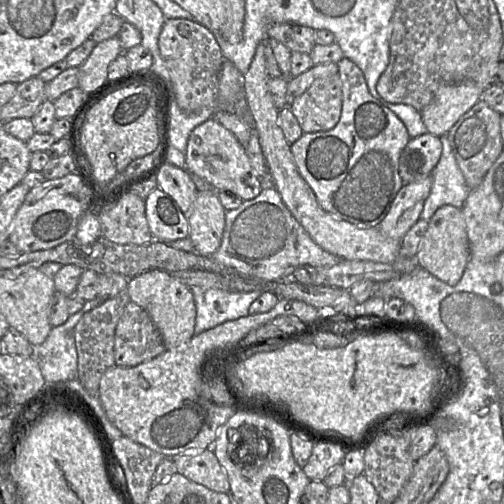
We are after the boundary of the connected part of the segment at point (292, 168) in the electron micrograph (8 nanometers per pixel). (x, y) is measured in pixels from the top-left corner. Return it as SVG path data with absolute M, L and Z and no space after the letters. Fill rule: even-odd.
M265 41L258 44L249 70L244 74L244 95L268 169L274 179L274 186L283 202L310 237L324 250L347 260L369 260L380 263L395 261L401 254L400 241L389 238L378 227L360 228L325 211L318 203L312 188L301 176L291 145L279 125L279 109L274 105L268 90L270 76L266 68L265 44Z

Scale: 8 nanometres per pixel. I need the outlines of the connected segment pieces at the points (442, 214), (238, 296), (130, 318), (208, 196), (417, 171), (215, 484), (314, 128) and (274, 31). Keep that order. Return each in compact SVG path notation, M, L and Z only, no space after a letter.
M443 205L428 221L425 237L415 255L417 265L439 280L455 285L461 279L469 258L469 241L462 211L451 205Z
M200 286L189 288L192 291L196 307L194 335L226 321L249 315L250 305L264 292L264 289L250 292L229 292Z
M130 300L115 330L115 365L134 367L165 351L162 336L149 314Z
M198 191L188 211L188 237L196 253L211 256L219 248L225 228L225 213L217 191Z
M430 133L411 138L399 159L399 175L405 184L428 177L442 153L442 143L438 136Z
M211 442L205 450L187 449L173 459L178 473L213 491L227 493L230 483L214 453L215 448L216 443Z
M338 73L317 78L289 107L304 133L327 131L339 121L342 81Z
M274 23L269 26L267 35L269 40L282 43L292 52L310 54L314 48L316 30L295 23Z

